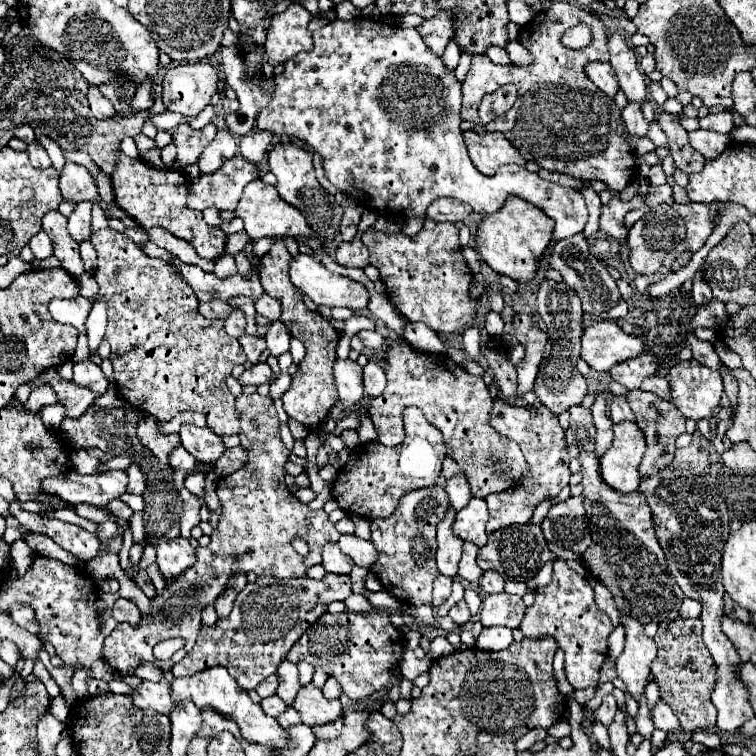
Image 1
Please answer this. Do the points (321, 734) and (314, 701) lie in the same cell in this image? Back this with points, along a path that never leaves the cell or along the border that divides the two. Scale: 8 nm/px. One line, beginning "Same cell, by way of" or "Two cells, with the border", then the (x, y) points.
Two cells, with the border (313, 727), (322, 724), (328, 724), (328, 722), (333, 722), (334, 720), (337, 720), (339, 717), (342, 716)

